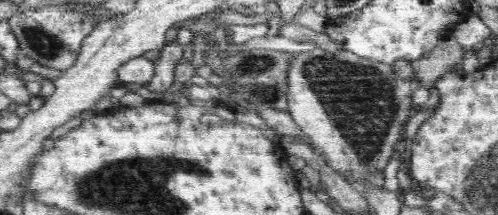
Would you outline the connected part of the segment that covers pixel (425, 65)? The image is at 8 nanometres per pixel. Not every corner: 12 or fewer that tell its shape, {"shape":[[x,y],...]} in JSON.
{"shape":[[453,33],[411,60],[413,78],[429,93],[440,75],[461,64]]}

